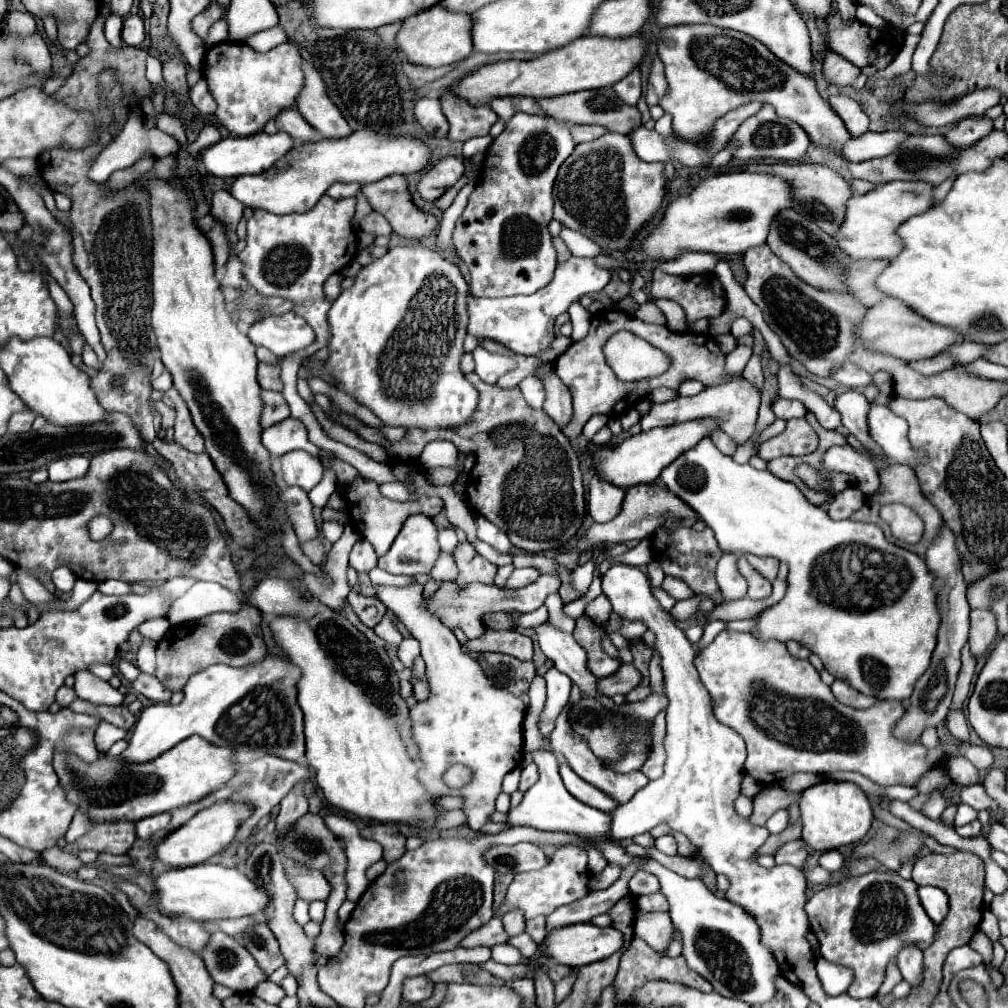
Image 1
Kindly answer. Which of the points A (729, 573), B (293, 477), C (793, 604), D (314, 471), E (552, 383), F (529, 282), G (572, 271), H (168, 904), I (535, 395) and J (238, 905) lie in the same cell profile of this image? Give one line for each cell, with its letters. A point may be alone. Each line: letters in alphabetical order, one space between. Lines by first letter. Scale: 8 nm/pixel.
A
B D
C
E
F
G
H J
I

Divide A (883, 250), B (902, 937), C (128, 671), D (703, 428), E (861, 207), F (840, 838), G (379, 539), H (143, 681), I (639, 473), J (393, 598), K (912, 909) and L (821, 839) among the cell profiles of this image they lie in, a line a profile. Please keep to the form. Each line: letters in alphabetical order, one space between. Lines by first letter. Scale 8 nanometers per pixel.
A E
B K
C
D I
F L
G
H
J

